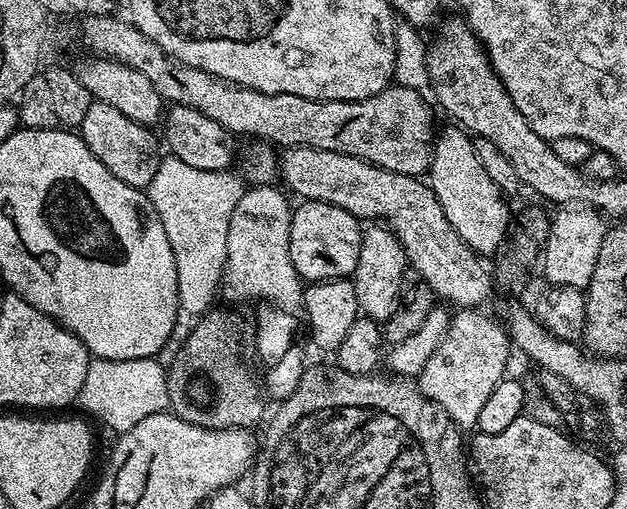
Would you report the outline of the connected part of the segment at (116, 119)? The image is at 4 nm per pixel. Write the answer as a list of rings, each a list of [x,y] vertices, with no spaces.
[[[94,102],[88,105],[88,114],[80,128],[80,134],[88,149],[106,166],[120,181],[133,187],[149,188],[152,177],[156,177],[156,169],[160,152],[154,140],[155,132],[151,128],[132,121],[132,117],[124,117],[120,109],[112,109],[107,103]]]

